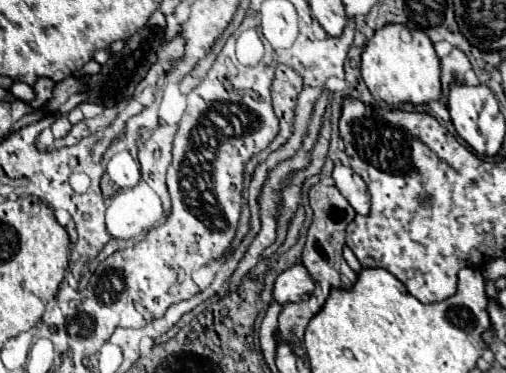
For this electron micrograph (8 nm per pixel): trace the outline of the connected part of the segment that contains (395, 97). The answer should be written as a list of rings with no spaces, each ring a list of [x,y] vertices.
[[[387,24],[375,32],[361,54],[361,76],[369,92],[389,106],[399,104],[429,104],[441,100],[441,66],[433,50],[433,42],[419,30],[409,30],[403,24]]]

